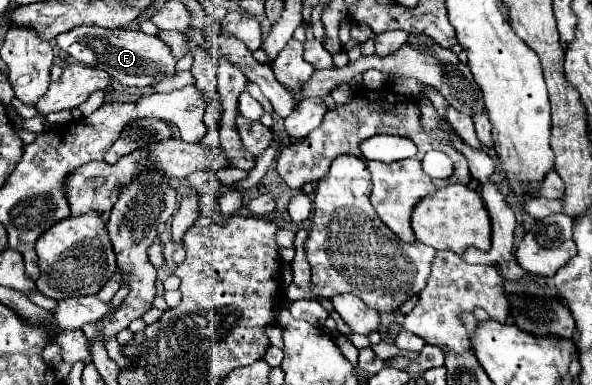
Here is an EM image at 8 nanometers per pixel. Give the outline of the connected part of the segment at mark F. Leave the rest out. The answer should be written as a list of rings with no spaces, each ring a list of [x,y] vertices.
[[[75,27],[73,31],[61,33],[57,37],[57,45],[61,51],[69,53],[73,59],[77,59],[83,65],[97,67],[107,71],[115,81],[127,87],[151,87],[157,81],[163,81],[165,77],[171,77],[177,73],[175,65],[177,59],[171,57],[171,49],[159,39],[145,35],[141,31],[131,29],[101,29],[101,27]]]

